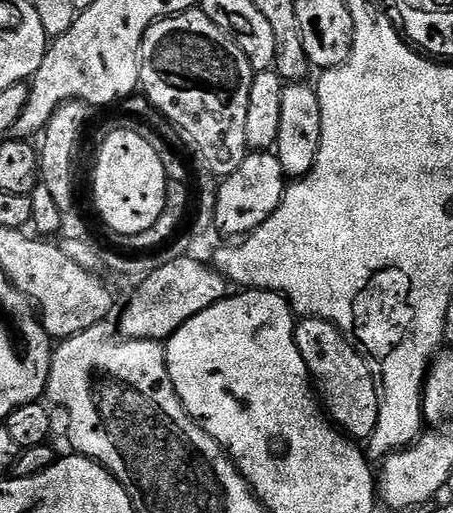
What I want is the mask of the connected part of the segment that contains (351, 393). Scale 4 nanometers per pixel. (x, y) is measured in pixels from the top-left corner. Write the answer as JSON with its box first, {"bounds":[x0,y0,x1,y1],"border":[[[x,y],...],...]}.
{"bounds":[295,317,379,443],"border":[[[320,317],[302,318],[295,326],[295,342],[328,418],[346,436],[359,443],[366,442],[377,427],[379,414],[379,390],[367,360],[332,321]]]}

